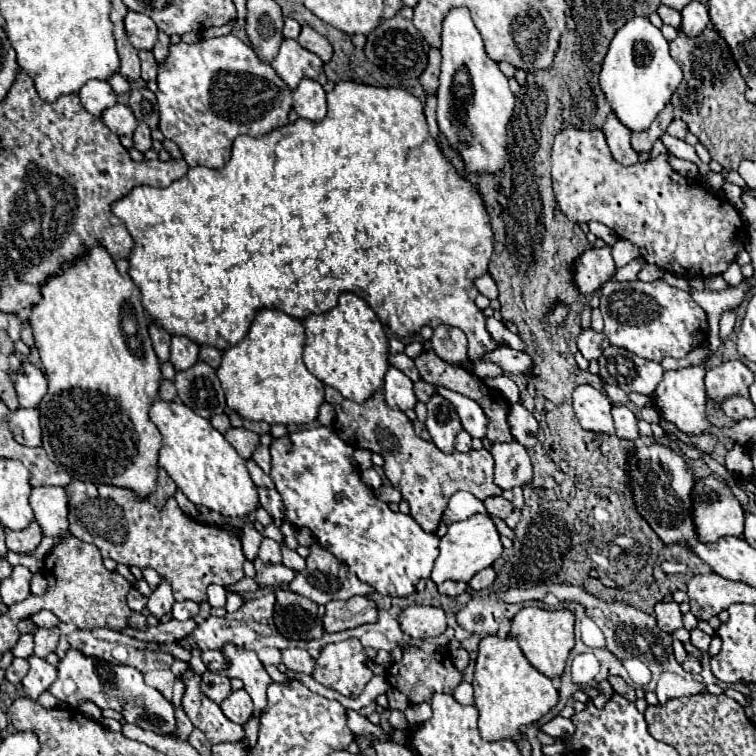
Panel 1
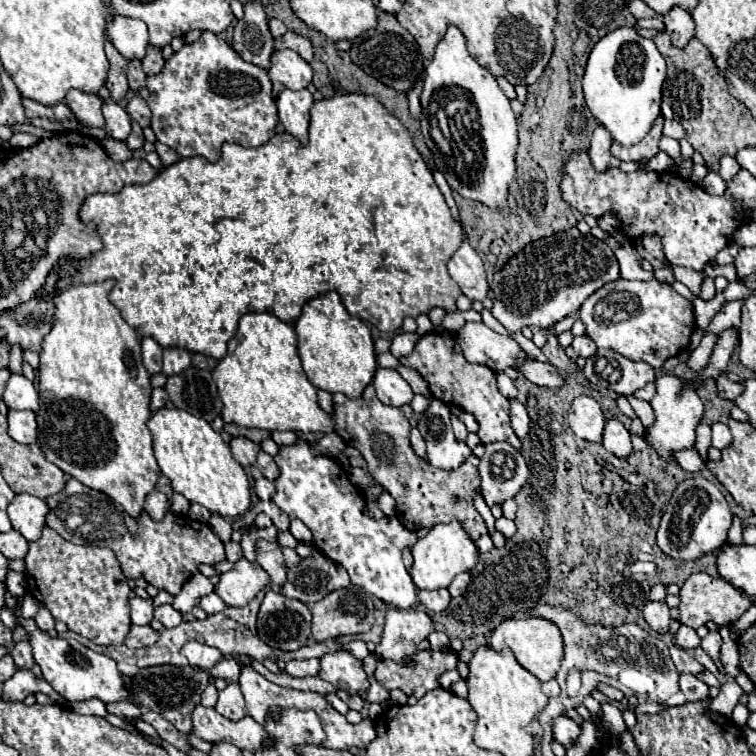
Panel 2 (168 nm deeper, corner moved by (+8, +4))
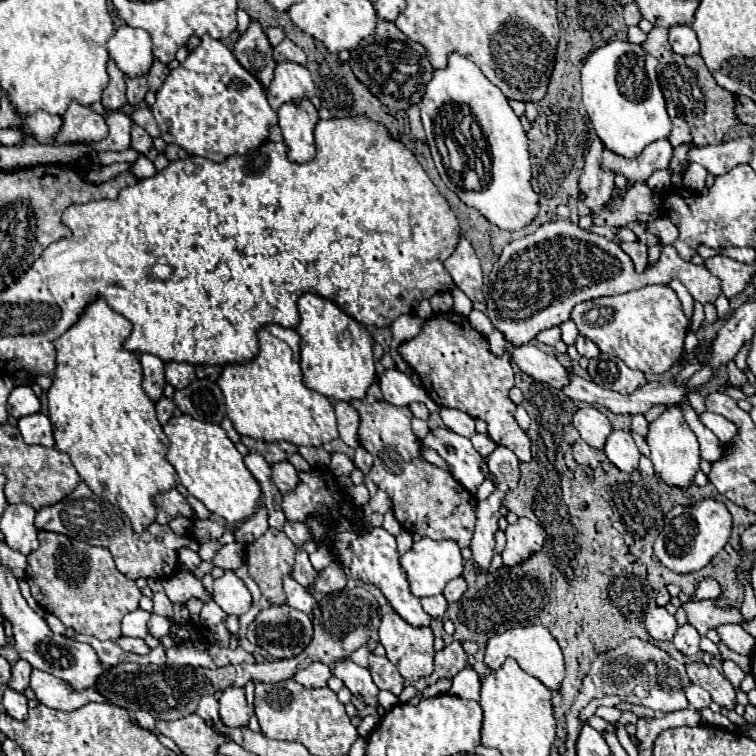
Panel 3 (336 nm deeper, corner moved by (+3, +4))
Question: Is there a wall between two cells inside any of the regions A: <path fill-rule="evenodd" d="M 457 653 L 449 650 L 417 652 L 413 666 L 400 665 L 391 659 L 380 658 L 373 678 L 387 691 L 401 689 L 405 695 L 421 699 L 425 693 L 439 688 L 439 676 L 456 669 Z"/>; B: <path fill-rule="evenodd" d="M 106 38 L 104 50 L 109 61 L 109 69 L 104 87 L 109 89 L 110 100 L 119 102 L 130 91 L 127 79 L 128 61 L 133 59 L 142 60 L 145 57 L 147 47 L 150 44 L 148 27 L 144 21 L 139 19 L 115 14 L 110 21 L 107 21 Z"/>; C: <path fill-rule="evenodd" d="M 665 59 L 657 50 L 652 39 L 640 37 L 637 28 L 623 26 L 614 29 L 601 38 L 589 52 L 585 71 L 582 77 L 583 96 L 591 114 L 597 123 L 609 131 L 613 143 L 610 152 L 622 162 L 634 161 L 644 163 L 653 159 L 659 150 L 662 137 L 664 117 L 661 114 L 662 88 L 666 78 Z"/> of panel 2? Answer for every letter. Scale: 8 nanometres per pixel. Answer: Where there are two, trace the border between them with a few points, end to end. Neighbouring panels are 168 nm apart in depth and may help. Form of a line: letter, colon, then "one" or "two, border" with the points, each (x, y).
A: one
B: two, border (107, 38), (116, 50), (127, 62)
C: two, border (661, 116), (639, 142), (629, 146), (613, 142)

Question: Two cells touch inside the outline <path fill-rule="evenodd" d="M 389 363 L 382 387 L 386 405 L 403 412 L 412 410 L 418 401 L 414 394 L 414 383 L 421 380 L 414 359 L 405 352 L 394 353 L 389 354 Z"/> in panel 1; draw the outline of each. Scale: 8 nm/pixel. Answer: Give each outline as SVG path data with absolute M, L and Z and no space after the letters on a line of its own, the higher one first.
M405 352L389 354L389 363L393 368L405 373L405 375L413 381L413 384L421 380L421 374L418 373L414 359L408 357Z
M389 366L385 375L382 392L386 405L398 411L412 410L418 401L415 398L413 381L393 366Z

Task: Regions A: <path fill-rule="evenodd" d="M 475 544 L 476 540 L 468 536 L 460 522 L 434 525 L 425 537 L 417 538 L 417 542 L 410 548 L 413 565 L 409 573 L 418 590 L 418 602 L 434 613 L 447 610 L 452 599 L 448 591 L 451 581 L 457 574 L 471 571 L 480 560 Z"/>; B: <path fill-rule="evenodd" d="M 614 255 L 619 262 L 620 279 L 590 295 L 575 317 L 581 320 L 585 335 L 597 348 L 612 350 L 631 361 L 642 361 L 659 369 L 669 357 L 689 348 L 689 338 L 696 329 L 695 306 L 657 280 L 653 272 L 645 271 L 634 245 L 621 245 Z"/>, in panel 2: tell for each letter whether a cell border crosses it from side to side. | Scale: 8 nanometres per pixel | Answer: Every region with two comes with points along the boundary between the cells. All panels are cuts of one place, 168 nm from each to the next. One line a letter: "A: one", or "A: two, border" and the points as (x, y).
A: two, border (447, 588), (432, 590), (418, 590)
B: two, border (620, 278), (638, 280), (655, 278)

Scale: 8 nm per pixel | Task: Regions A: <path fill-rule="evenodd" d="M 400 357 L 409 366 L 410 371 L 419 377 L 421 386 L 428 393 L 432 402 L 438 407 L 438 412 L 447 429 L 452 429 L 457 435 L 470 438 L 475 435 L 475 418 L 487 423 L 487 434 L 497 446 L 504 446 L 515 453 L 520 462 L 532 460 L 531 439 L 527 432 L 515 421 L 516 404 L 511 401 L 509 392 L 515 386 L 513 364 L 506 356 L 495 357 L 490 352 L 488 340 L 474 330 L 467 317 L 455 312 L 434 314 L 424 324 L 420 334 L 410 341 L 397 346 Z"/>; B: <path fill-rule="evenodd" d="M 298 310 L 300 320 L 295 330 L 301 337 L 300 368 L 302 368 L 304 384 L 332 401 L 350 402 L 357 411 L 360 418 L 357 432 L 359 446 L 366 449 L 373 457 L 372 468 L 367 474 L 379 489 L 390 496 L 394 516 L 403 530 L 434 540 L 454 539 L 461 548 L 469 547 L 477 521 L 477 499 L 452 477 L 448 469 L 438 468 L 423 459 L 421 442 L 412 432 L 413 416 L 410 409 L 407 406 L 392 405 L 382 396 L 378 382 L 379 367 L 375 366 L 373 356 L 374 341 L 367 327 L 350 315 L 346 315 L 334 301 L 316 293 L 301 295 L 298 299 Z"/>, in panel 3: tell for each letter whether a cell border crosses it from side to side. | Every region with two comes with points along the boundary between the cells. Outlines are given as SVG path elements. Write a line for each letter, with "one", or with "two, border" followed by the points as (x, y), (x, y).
A: two, border (438, 408), (441, 406), (458, 408), (474, 418)
B: two, border (377, 381), (367, 389), (363, 398), (354, 399), (350, 402)

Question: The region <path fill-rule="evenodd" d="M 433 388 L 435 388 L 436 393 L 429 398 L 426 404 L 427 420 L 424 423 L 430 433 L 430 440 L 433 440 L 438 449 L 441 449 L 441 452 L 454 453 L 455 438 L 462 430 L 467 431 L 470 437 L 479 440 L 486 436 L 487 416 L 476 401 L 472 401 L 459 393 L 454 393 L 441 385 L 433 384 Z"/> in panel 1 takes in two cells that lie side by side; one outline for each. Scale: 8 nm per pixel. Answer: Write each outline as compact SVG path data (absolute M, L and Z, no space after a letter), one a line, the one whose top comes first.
M433 384L433 388L435 388L438 395L448 399L448 401L451 401L455 405L461 419L463 430L467 431L470 437L482 440L482 437L486 436L488 425L487 416L485 416L485 412L483 412L483 409L481 409L476 401L472 401L459 393L454 393L441 385Z
M435 393L426 406L427 420L424 423L430 433L430 440L441 452L454 453L455 438L463 430L455 405Z

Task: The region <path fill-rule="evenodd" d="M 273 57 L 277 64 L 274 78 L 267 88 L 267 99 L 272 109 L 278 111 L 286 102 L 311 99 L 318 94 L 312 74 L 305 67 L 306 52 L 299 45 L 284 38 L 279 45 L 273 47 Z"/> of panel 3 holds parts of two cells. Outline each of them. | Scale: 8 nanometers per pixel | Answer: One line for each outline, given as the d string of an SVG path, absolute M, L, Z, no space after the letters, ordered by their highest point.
M284 38L279 45L273 47L273 57L276 62L293 61L299 65L307 65L306 52L289 38Z
M293 61L277 62L274 78L267 88L272 109L278 111L286 102L311 99L315 94L318 94L317 85L305 65Z

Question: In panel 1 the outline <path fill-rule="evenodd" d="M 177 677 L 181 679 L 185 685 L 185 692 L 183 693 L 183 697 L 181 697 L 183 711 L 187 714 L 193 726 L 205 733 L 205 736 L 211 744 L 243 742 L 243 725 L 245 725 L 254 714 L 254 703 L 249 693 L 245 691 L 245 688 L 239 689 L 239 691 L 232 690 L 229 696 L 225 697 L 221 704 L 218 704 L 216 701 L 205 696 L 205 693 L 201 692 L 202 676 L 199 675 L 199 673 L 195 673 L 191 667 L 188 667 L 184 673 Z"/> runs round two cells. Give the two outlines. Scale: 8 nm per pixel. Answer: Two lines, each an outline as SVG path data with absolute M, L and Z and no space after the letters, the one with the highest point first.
M188 667L184 673L177 676L185 685L181 697L183 711L187 714L196 729L203 733L211 744L223 742L243 742L244 728L230 721L220 704L201 692L202 676Z
M245 688L239 691L232 690L229 696L223 699L220 706L230 721L241 726L245 725L254 714L254 703Z

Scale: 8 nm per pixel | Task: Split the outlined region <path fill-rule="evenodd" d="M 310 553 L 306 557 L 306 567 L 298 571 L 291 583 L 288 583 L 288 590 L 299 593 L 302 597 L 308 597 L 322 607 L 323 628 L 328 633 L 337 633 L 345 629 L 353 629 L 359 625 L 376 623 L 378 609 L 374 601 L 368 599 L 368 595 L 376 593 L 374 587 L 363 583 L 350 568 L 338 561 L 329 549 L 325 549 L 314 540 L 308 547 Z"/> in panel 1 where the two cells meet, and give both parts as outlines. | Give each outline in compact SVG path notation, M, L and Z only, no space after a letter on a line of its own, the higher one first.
M314 540L308 547L310 553L306 557L306 567L301 571L298 571L297 576L294 577L291 583L288 583L288 590L294 593L299 593L302 597L308 597L309 600L315 601L317 605L324 607L333 600L345 600L348 601L349 598L359 596L368 596L376 593L374 587L363 583L359 578L353 573L351 573L350 568L338 561L333 553L329 549L325 549Z
M367 596L351 597L348 601L333 600L322 607L323 628L328 633L353 629L359 625L376 623L378 609Z

